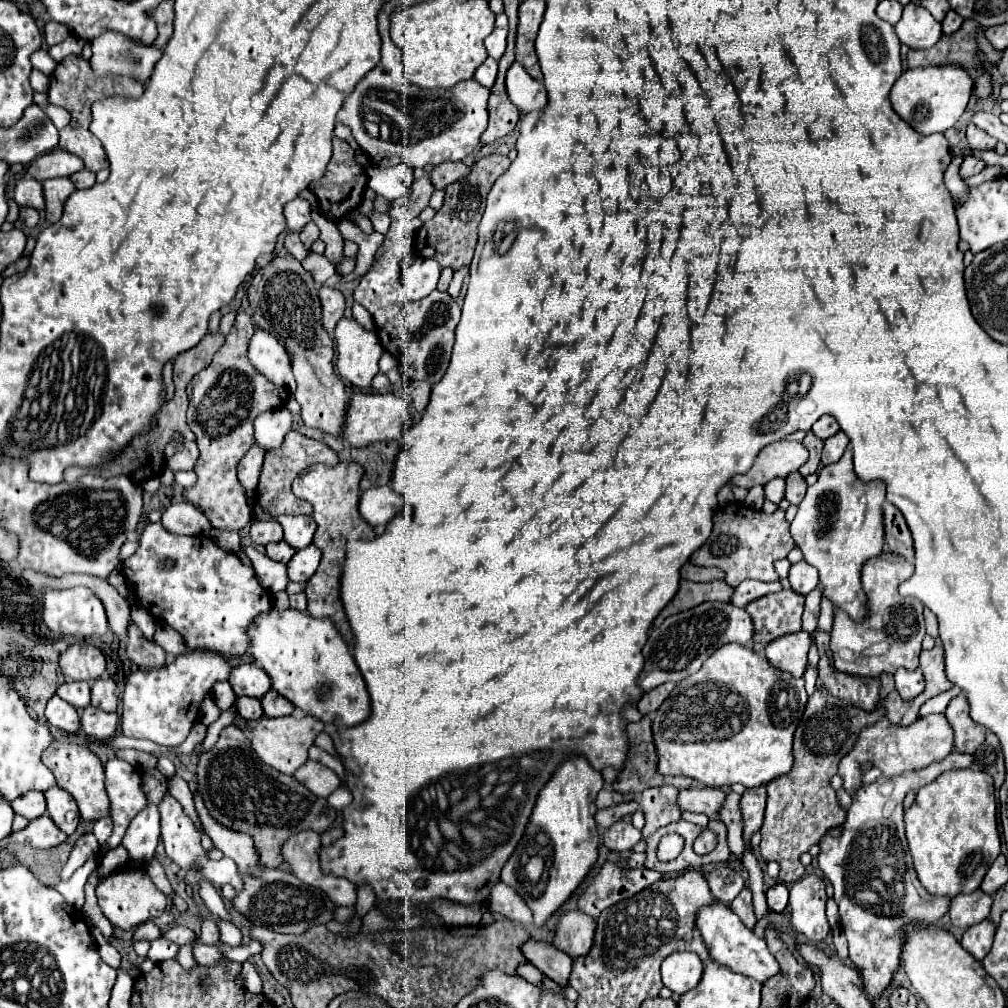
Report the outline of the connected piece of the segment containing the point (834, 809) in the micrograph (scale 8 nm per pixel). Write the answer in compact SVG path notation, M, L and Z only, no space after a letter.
M815 691L809 697L807 709L795 731L793 755L795 763L787 777L777 777L767 783L767 809L765 823L761 827L761 859L777 861L781 865L783 883L795 883L805 875L805 867L799 857L815 845L829 827L843 825L845 811L839 807L835 791L829 779L837 773L837 763L847 749L855 743L859 729L879 721L885 711L863 711L849 701L839 701L827 691Z

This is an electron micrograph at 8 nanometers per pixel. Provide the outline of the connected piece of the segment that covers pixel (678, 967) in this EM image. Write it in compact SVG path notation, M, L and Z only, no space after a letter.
M673 953L661 963L661 977L665 987L683 995L697 987L703 975L703 961L697 953Z

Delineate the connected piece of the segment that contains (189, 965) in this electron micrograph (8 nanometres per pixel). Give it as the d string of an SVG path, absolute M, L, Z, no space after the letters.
M183 945L183 947L179 947L179 951L177 951L177 955L175 955L175 961L183 967L183 969L193 969L197 963L193 961L193 955L191 955L191 949L187 947L187 945Z

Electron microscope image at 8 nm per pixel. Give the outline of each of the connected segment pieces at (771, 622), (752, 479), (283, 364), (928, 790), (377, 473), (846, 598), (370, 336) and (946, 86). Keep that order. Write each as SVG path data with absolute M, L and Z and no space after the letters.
M781 589L777 593L763 595L745 607L755 627L751 641L755 653L763 653L763 649L777 637L801 631L803 601L803 595L791 589Z
M777 441L767 445L759 453L759 457L755 459L753 467L747 473L735 475L729 483L751 489L753 485L765 485L775 477L785 479L787 475L799 471L799 467L807 461L807 457L809 451L803 447L803 443Z
M257 329L249 343L249 361L251 365L263 373L271 383L279 387L287 387L295 393L295 379L291 371L291 359L283 345L267 331Z
M973 769L947 771L935 779L935 783L929 783L917 791L915 803L905 811L905 831L917 877L931 895L955 897L959 893L971 893L981 885L987 869L1001 853L997 805L993 793L993 777Z
M379 441L361 449L351 447L349 459L359 463L365 469L365 475L359 483L361 491L375 487L375 485L387 485L393 471L393 461L399 451L397 441Z
M845 449L837 463L823 467L817 483L807 489L791 523L791 537L803 551L803 559L819 569L819 583L823 585L825 599L859 623L869 617L869 601L861 589L861 569L871 557L883 551L885 543L883 501L885 483L859 481L853 471L851 451Z
M341 317L335 327L337 373L361 389L371 387L371 379L379 371L383 345L375 331L363 329L355 317Z
M943 65L943 67L915 67L907 69L891 89L891 105L895 113L909 123L921 135L943 133L951 129L959 117L963 115L969 97L971 97L973 81L969 73L959 65Z

